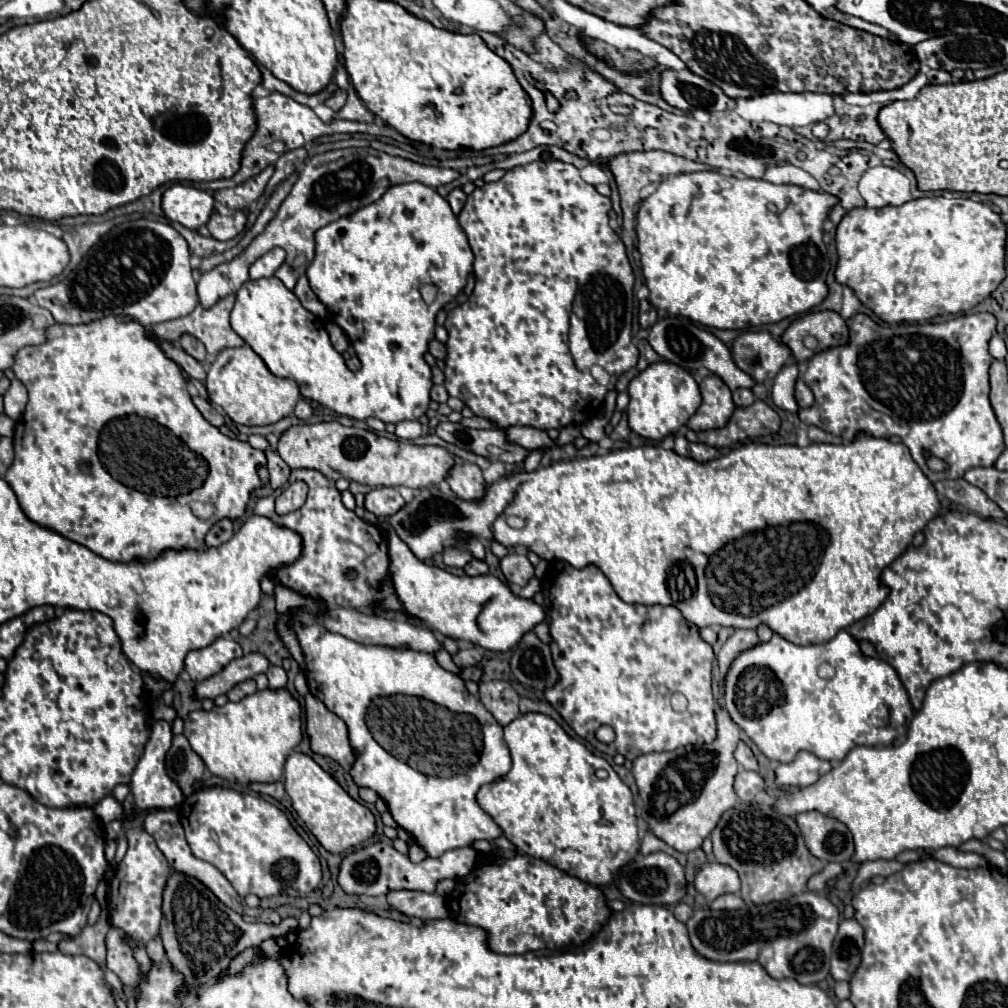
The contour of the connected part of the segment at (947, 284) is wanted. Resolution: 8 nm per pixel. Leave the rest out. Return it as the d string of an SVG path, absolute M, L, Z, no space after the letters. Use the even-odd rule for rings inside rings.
M935 196L935 198L917 198L911 200L909 204L903 206L889 206L889 208L855 208L851 212L847 212L843 216L843 220L837 226L837 234L835 234L835 244L837 244L837 268L835 268L835 280L843 286L849 286L855 296L861 300L863 306L867 306L877 318L881 318L883 322L925 322L929 318L941 316L941 314L959 314L959 312L967 312L973 306L977 306L981 300L985 300L997 286L999 282L1005 278L1005 224L1001 222L1001 216L995 214L987 204L981 202L973 202L969 198L943 198L943 196ZM903 284L905 290L901 294L895 292L895 288Z

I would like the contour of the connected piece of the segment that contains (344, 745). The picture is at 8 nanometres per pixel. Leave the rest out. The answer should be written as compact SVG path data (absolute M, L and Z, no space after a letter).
M313 694L305 695L305 722L311 750L319 756L337 760L347 770L353 764L355 754L349 746L345 722L327 710Z

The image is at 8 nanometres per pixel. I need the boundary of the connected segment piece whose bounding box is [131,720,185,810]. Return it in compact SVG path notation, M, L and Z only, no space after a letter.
M165 720L156 721L151 730L151 738L149 742L145 744L145 752L133 772L133 778L131 778L131 790L133 790L133 796L135 796L135 804L141 808L141 810L147 810L147 808L161 808L161 810L173 810L177 808L181 802L183 802L183 790L179 788L179 784L175 780L171 780L167 776L167 770L165 770L165 754L167 754L171 747L173 739L172 725Z

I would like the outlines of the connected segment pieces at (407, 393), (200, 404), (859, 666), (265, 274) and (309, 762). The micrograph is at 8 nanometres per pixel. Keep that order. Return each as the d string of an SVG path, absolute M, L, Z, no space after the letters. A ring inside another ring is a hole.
M399 184L397 188L389 188L377 204L359 208L321 228L317 232L315 258L307 266L305 276L319 302L327 306L329 318L349 336L361 360L361 368L357 372L331 372L331 378L313 378L311 382L307 378L307 382L299 384L301 394L355 420L373 416L385 424L399 424L423 416L429 408L429 392L433 386L425 354L429 352L429 342L435 338L435 316L463 292L471 270L473 252L457 216L443 196L423 184ZM423 284L433 284L437 288L437 296L431 304L423 302Z
M195 396L193 398L193 404L197 406L197 410L203 414L203 418L209 422L209 424L213 424L213 426L223 426L225 424L225 416L219 412L219 410L215 410L207 400L203 400L201 396Z
M841 630L833 640L811 646L797 646L781 636L773 634L769 642L759 642L757 648L749 648L733 660L725 678L725 708L731 710L733 722L745 730L745 734L757 744L757 748L775 762L791 762L797 752L813 752L821 760L841 762L855 746L889 746L897 736L905 732L913 718L913 708L905 686L897 672L879 658L865 658L853 636ZM831 664L835 668L833 678L821 678L819 666ZM763 676L771 676L777 682L779 700L765 712L751 712L749 702L763 702Z
M273 248L265 256L255 260L255 264L249 268L249 276L251 276L251 280L269 278L269 276L273 276L277 272L277 268L283 262L285 262L285 250L283 248Z
M291 752L285 762L283 784L287 796L291 798L293 810L327 852L345 852L347 848L353 848L375 834L375 818L371 810L355 802L311 756Z

